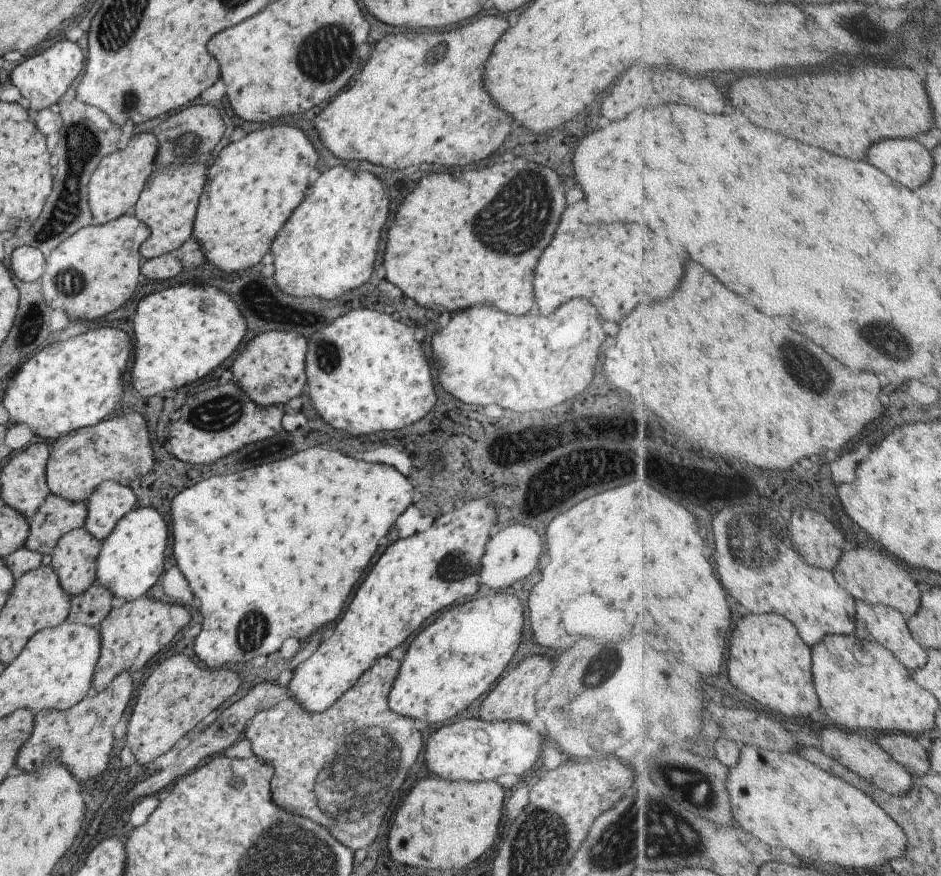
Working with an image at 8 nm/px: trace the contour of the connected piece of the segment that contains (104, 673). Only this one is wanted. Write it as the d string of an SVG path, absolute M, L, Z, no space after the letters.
M143 596L131 602L117 603L99 622L100 653L91 675L91 692L105 690L113 678L127 670L145 666L169 640L189 622L185 608L175 603L163 603Z

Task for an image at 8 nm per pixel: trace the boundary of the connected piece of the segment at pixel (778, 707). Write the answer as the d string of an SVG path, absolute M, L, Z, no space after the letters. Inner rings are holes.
M749 614L749 616L745 616L745 618L743 618L743 620L739 620L739 624L737 624L737 628L735 628L735 634L733 634L733 644L731 644L731 658L729 658L729 674L731 674L731 678L733 678L733 682L737 682L737 686L739 686L739 688L743 688L743 690L745 690L745 692L747 692L747 690L749 690L749 696L751 696L751 698L755 698L755 700L757 700L757 702L759 702L759 704L762 704L762 705L763 705L763 706L765 706L765 708L769 708L769 710L773 710L773 712L779 712L779 714L783 714L783 716L789 716L789 718L793 718L793 716L809 716L809 714L813 714L813 712L815 712L815 710L819 710L819 706L821 706L821 702L819 702L819 696L817 696L817 690L815 690L815 684L813 684L813 654L811 654L811 648L809 648L809 646L807 646L807 644L805 644L805 642L803 642L803 638L801 638L801 636L799 636L799 630L797 630L797 626L795 626L795 624L793 624L793 622L791 622L791 620L787 620L787 618L785 618L785 616L777 616L777 614L765 614L765 616L755 616L755 614ZM735 670L741 670L741 676L743 676L743 680L739 680L739 682L737 682L737 680L735 680Z

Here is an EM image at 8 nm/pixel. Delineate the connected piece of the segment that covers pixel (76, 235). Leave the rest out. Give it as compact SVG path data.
M133 214L76 230L45 258L47 262L39 286L47 306L61 308L74 322L103 318L123 306L137 286L140 273L138 250L149 233L149 229Z

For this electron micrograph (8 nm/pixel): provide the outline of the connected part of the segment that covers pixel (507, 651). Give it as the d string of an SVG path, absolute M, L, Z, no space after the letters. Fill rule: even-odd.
M493 594L453 606L429 624L411 644L401 672L388 692L388 707L413 720L439 724L465 710L485 694L515 654L523 626L521 604L515 596Z

